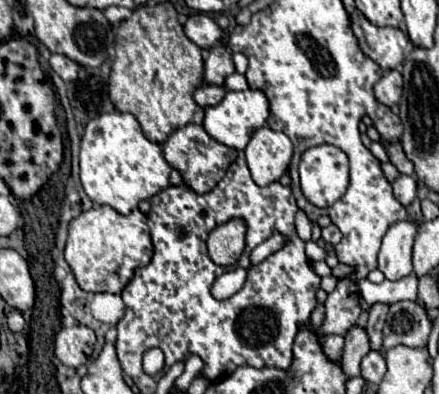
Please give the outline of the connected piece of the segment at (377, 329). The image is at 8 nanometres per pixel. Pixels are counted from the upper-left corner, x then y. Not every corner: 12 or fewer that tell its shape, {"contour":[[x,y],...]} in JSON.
{"contour":[[375,303],[369,311],[367,333],[371,349],[381,349],[387,303]]}

